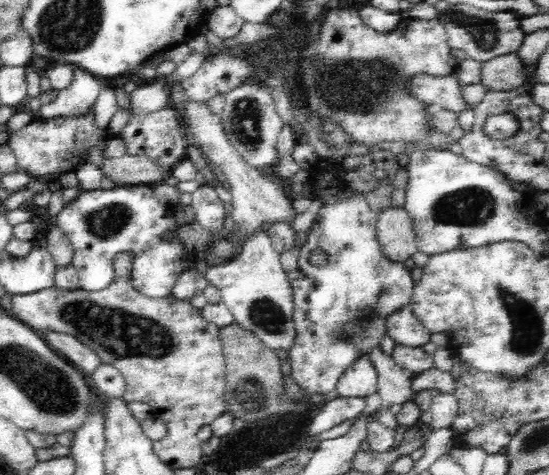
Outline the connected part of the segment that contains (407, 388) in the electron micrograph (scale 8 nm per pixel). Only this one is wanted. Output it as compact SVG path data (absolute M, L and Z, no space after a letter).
M380 346L369 349L367 358L377 370L377 391L385 405L403 405L414 399L416 392L412 389L411 373L396 364L396 361L384 354Z

